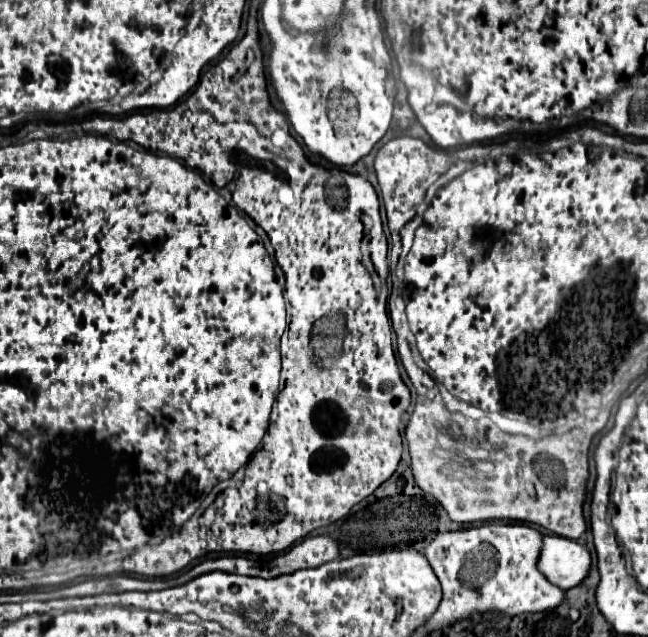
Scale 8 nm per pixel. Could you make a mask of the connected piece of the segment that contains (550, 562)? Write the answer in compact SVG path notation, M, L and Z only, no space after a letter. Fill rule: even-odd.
M543 535L537 569L559 589L571 589L583 581L589 573L589 565L591 555L577 541L559 535Z

